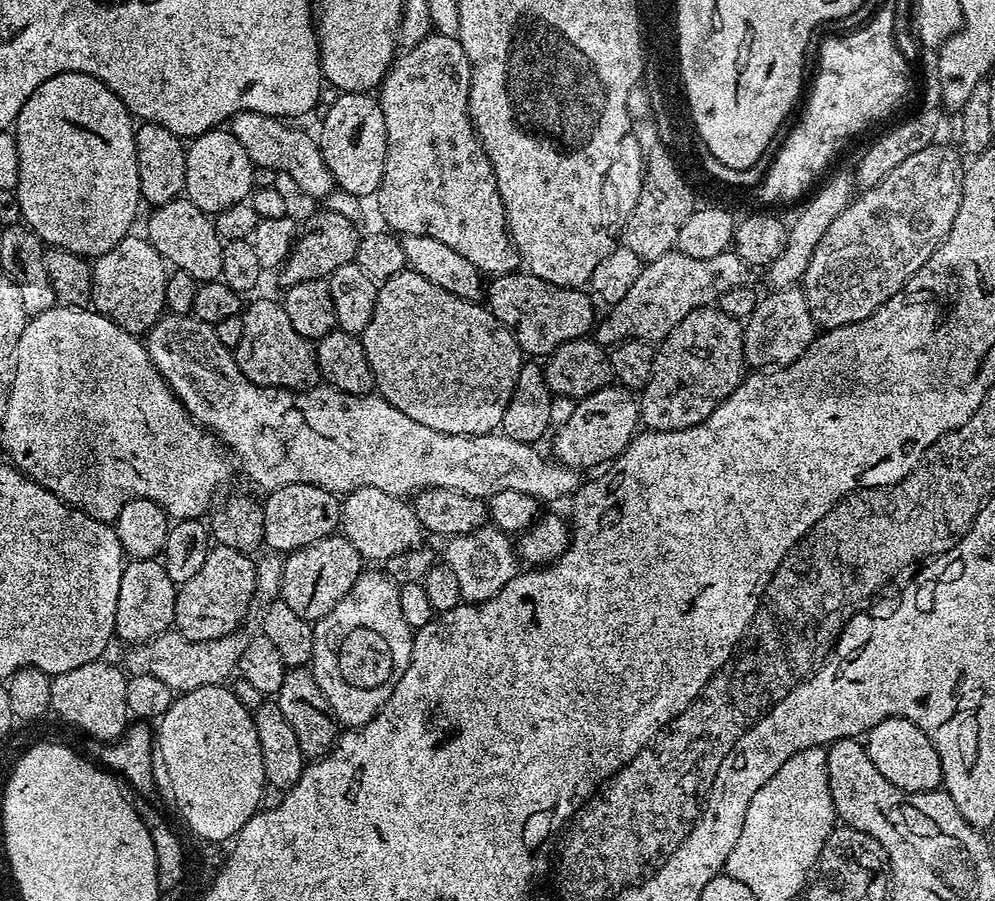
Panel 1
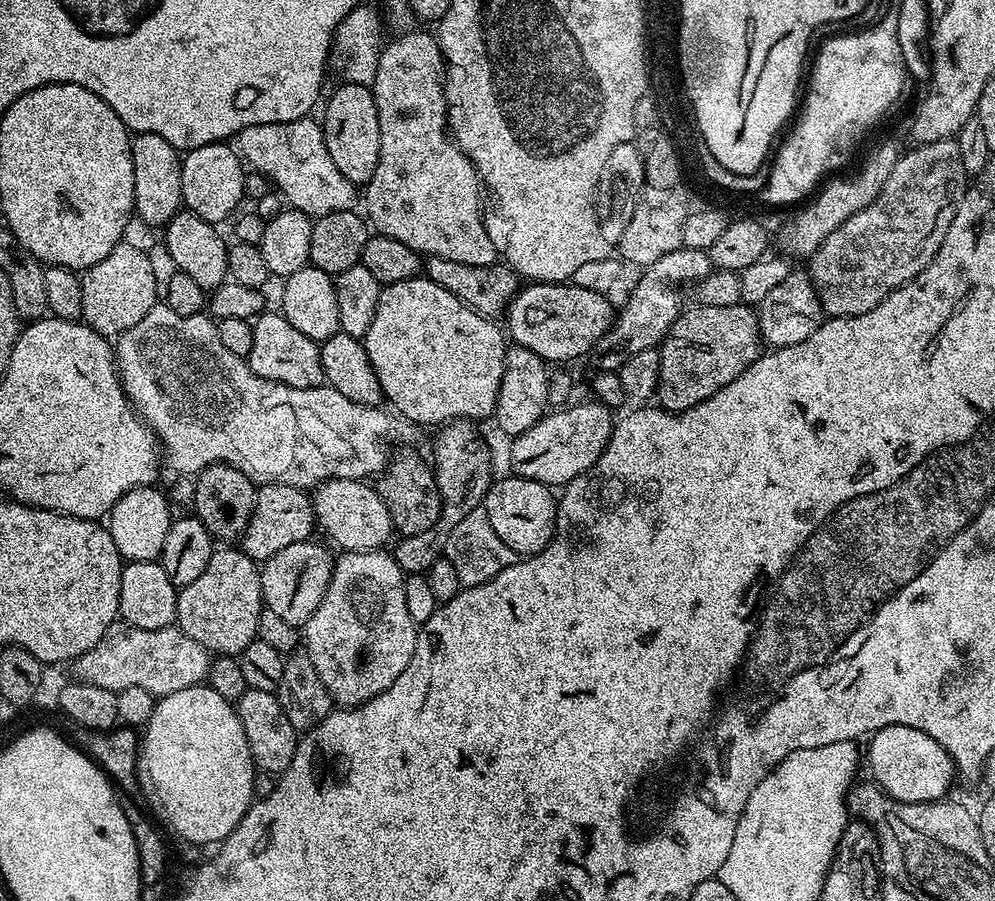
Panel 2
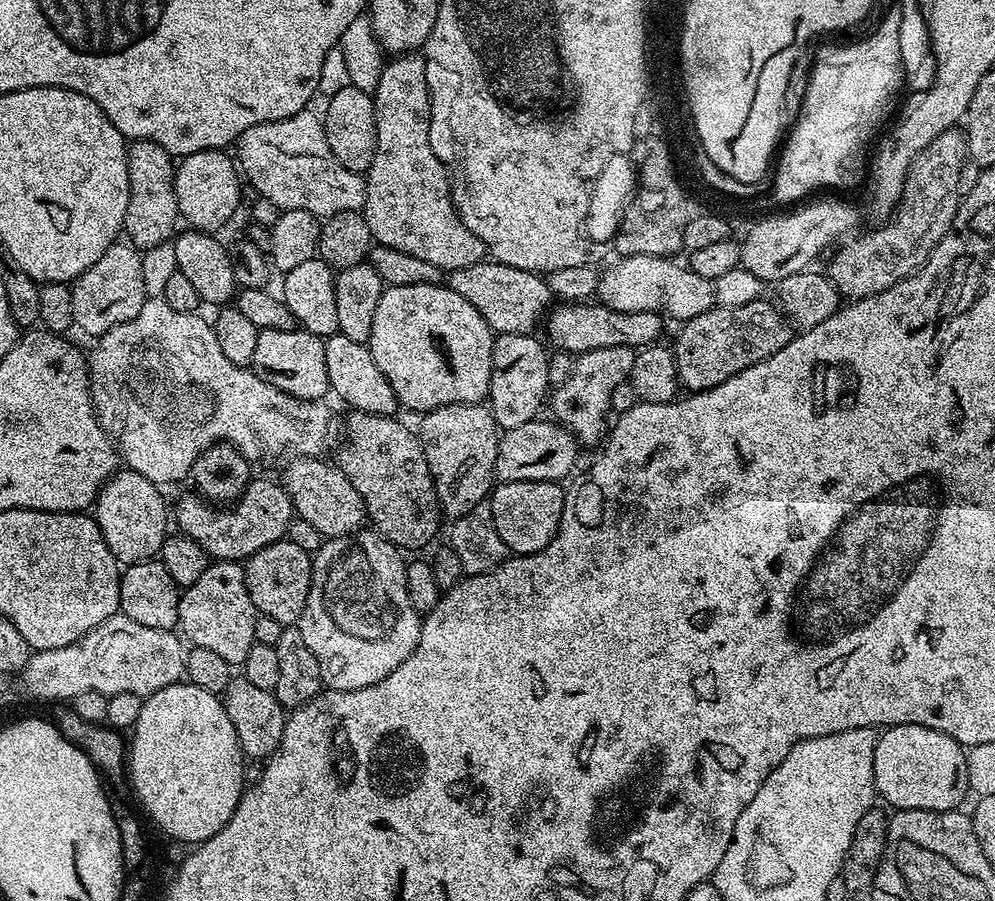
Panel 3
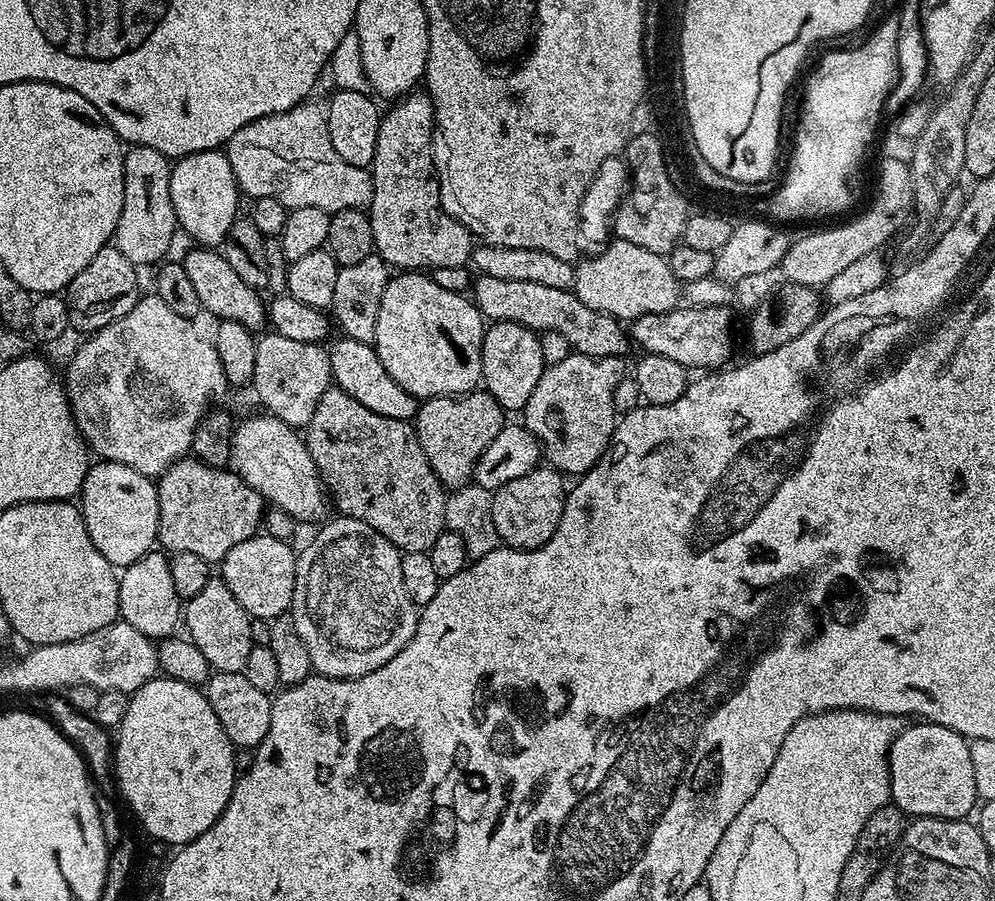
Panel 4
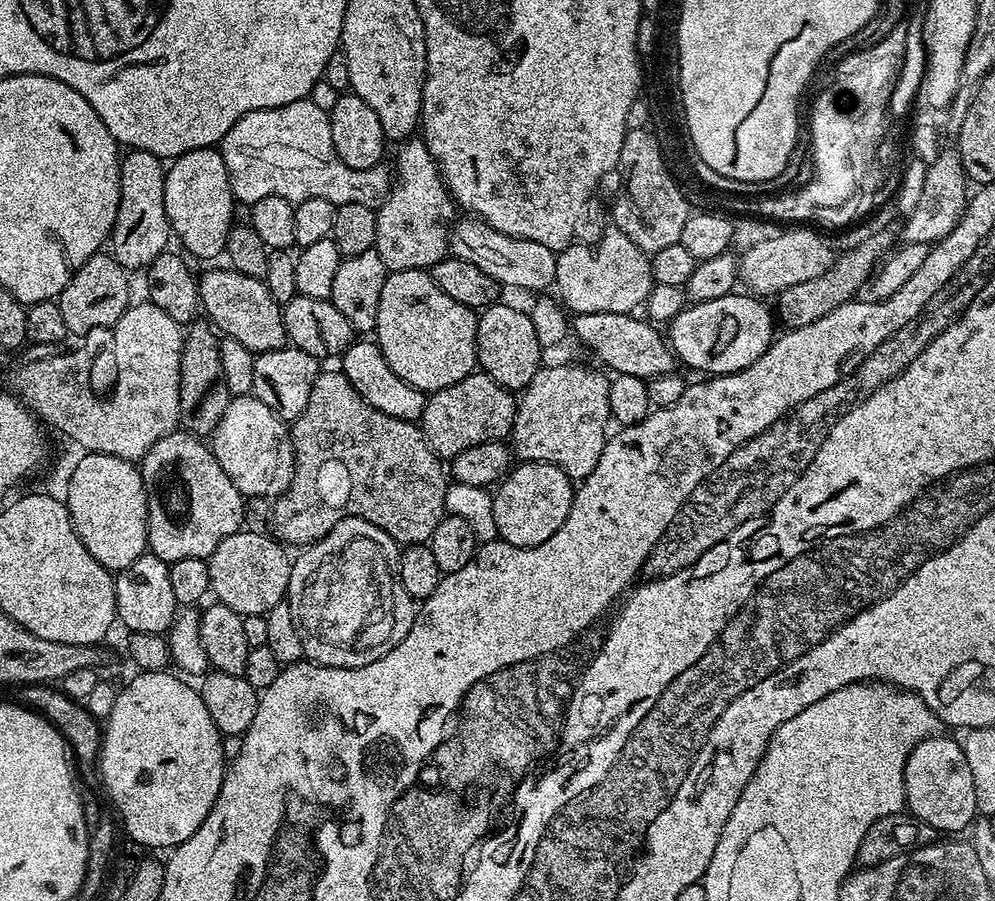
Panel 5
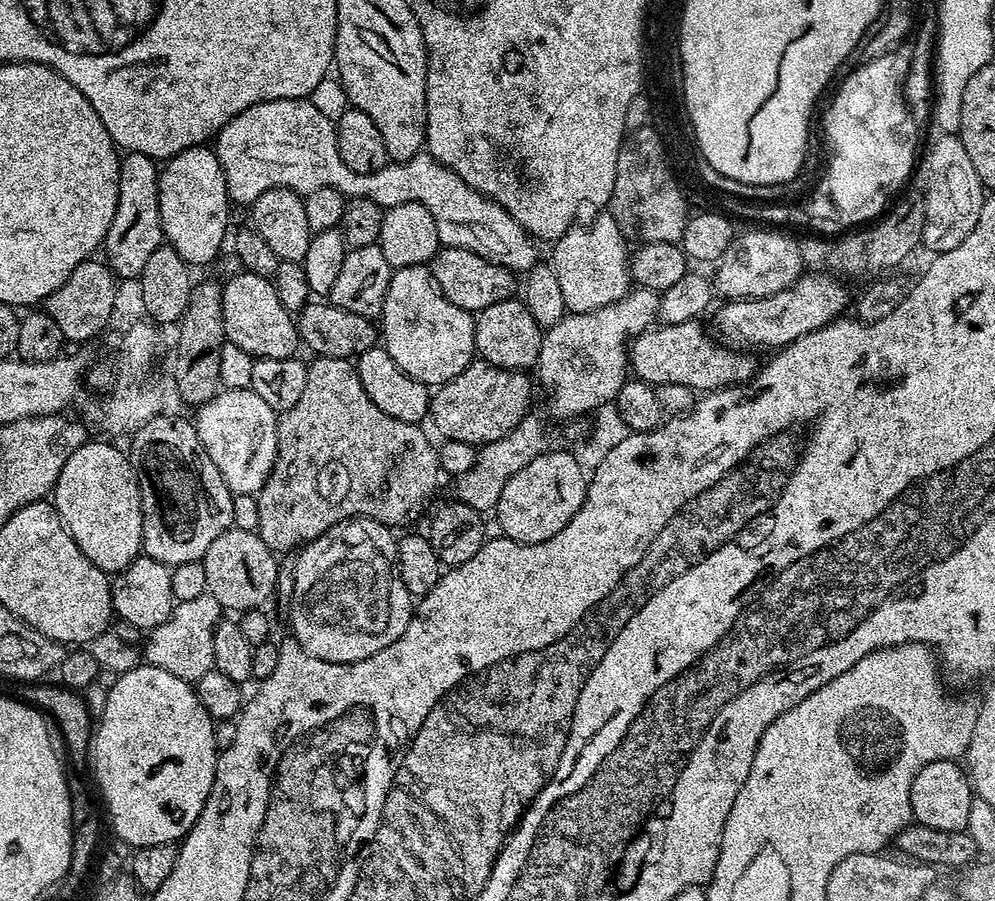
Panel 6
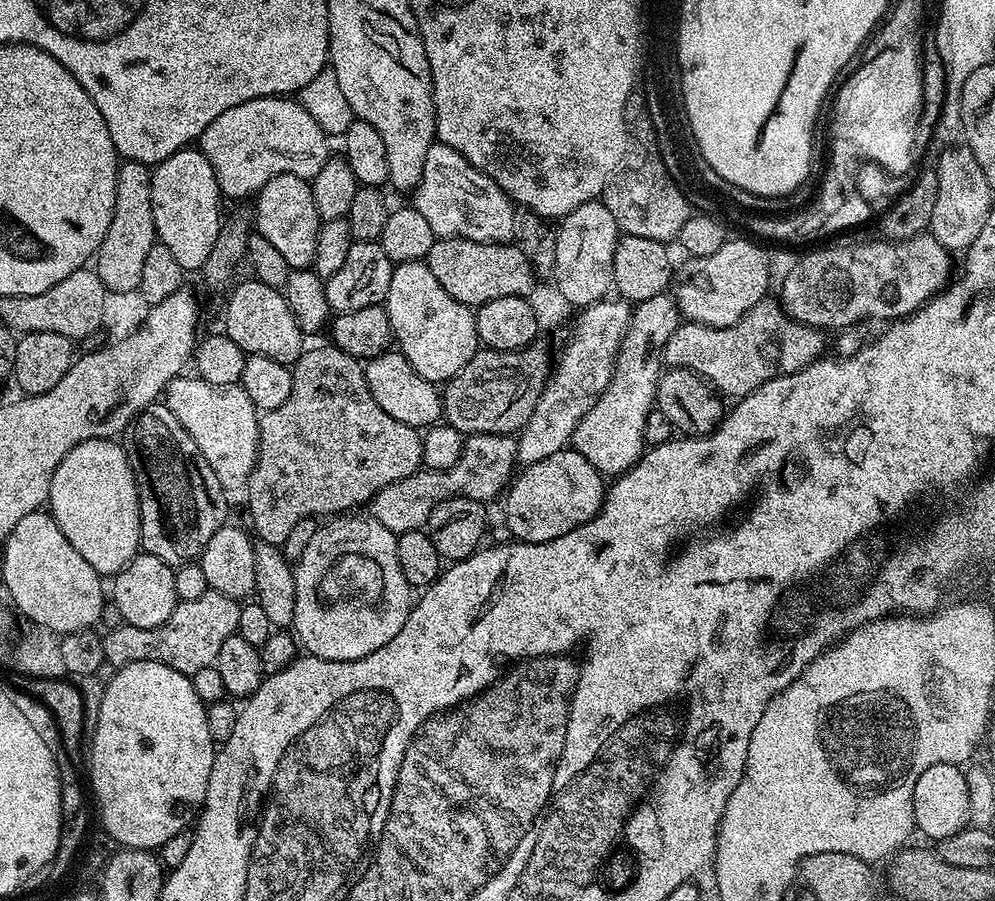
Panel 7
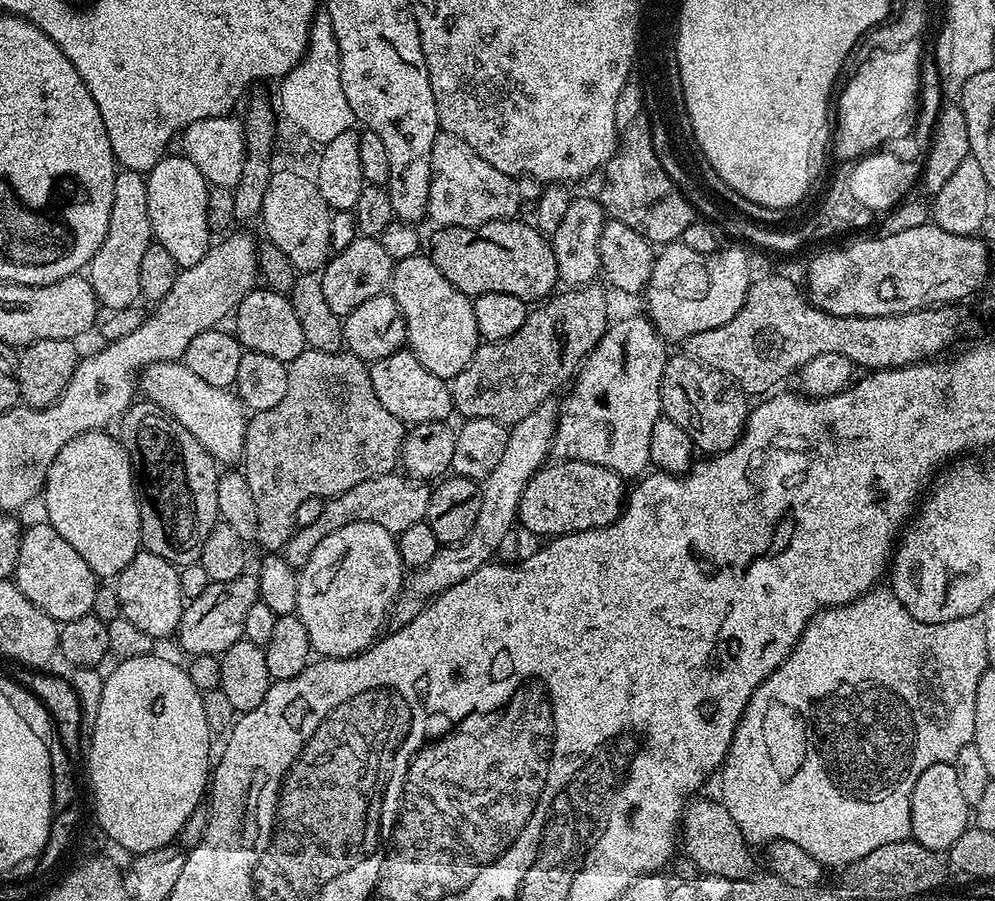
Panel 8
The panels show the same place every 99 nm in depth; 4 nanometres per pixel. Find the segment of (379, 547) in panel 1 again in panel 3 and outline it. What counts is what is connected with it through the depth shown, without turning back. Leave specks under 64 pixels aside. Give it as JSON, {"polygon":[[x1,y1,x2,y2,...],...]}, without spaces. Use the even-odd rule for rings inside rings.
{"polygon":[[298,456,289,459,288,469,284,472,282,483,285,492,292,499,295,515,300,516,316,532,321,532,321,537,346,536,361,531,365,523,366,513,364,503,354,490,350,478,340,472,335,463,315,456]]}

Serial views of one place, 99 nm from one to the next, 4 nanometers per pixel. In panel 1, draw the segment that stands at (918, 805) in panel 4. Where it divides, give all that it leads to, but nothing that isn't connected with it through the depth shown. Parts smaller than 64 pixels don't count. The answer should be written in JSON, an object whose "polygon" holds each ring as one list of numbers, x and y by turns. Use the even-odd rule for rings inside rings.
{"polygon":[[888,716,866,734,870,762,878,766,878,774,904,792,935,792,941,787,940,759,926,734,903,716]]}

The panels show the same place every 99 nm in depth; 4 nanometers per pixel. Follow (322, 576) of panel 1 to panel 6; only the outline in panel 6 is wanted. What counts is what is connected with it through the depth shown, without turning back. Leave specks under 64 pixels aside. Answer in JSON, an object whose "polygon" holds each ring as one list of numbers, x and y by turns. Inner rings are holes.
{"polygon":[[230,527,210,542,210,550,206,550,204,555,202,563,206,570,207,592,218,598,221,609,228,611,229,608,232,614,267,605,267,600,271,601,276,591,277,561,277,553,262,542,259,532]]}

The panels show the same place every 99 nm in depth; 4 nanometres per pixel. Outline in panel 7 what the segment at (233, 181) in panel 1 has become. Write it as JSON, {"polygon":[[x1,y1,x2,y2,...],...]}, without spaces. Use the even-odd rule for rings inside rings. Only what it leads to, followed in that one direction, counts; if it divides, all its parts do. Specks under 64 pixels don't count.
{"polygon":[[199,147,180,148,151,169,150,210,154,214,156,239,178,261,185,273,192,274,203,266,214,242,222,219,220,200,222,193,214,166,204,157]]}

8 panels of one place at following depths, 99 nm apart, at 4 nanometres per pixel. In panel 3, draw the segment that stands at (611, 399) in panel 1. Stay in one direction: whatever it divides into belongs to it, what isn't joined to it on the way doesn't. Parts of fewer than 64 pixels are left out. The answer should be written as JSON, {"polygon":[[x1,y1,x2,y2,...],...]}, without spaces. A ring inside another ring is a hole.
{"polygon":[[537,418,522,426,514,426,501,435,495,479,500,482,563,481,563,476,576,464,576,448,578,449,576,437,551,419]]}

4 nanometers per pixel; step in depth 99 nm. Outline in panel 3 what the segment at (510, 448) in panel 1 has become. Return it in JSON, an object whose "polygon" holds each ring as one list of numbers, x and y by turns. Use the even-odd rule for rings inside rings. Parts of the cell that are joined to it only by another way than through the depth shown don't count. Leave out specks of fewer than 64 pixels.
{"polygon":[[162,298,145,300,142,310,138,310,138,314,134,318,130,318,130,322,122,322,118,326,114,326,107,334,99,337,95,344,96,349,93,350,92,356,90,352,87,362,96,417,104,425,104,430,108,433,112,443,116,445,119,459,123,463,125,460,128,463,125,465,131,471,142,474,142,478,146,478,151,484,165,486,164,484,176,484,179,480,187,481,198,454,202,454,202,450,206,450,212,444,221,442,232,444,250,462,257,462,256,460,276,460,283,452,289,452,287,455,292,458,298,456,320,458,325,455,324,451,327,450,328,443,332,440,332,431,336,428,336,420,332,417,331,410,327,408,327,403,318,400,299,400,270,386,270,382,263,380,251,367,234,366,234,362,230,362,230,358,226,358,226,354,222,354,222,349,218,346,215,327,209,321,207,324,196,312,173,310]]}

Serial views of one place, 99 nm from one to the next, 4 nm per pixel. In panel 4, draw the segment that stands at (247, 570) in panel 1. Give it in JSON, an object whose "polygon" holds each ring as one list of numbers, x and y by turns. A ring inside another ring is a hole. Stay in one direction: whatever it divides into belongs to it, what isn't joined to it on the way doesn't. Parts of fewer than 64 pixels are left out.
{"polygon":[[219,578,208,580,206,587,187,600,182,608,182,628,187,639,205,655,210,668,218,672,244,671,246,657,254,646,250,634,252,622,253,617,248,615,238,598,230,594,230,588]]}

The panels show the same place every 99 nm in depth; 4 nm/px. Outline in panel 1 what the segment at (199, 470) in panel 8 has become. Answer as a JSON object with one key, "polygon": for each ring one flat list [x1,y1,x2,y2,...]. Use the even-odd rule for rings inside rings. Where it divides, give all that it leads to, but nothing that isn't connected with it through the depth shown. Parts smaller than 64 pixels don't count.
{"polygon":[[313,484,273,488,263,497,264,544,273,553,287,554,333,535,340,528,341,497]]}

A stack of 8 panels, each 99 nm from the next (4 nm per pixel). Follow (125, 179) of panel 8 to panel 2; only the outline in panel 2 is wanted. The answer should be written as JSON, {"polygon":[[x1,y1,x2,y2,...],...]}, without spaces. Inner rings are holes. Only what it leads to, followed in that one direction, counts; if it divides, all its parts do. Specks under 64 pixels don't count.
{"polygon":[[142,132,132,136,134,162,134,212,144,224,156,230,169,224,182,208,182,156,166,138]]}

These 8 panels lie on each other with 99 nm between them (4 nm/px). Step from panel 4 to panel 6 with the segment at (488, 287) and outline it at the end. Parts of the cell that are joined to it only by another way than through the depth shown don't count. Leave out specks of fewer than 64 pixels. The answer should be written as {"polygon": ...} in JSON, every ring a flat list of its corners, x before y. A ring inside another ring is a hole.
{"polygon":[[699,319,678,322,677,324,663,324,649,327,647,332,640,333,631,341,628,349,630,372,635,379,644,380,647,384,659,386,661,384,681,384,692,389,693,393,703,394,715,392,718,388,730,388,733,384,746,384,758,371,758,363,751,351,737,350,721,342,711,331,704,332]]}

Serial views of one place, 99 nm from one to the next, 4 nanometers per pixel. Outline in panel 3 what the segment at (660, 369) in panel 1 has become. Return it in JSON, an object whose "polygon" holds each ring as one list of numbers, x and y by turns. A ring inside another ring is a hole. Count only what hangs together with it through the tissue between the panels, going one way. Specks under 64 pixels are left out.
{"polygon":[[761,298,746,306,734,306,733,308,713,306,706,314,698,314,679,325,680,333,676,336,676,344,674,343,676,374,681,385,685,389,688,388,689,393,704,392,708,388,726,382,726,378,734,378,734,374,770,358,770,354,778,354,782,346,792,341,793,325,789,323,775,303,767,304,766,300]]}

